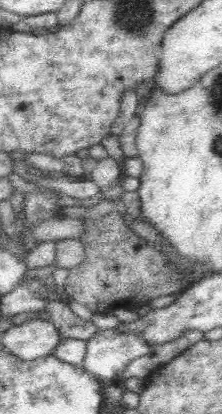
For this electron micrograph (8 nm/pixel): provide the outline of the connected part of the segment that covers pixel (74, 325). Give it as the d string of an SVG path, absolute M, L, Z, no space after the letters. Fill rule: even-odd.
M62 300L46 302L45 311L50 315L50 321L59 330L60 338L88 340L100 329L92 321L82 321L74 314L71 306Z

